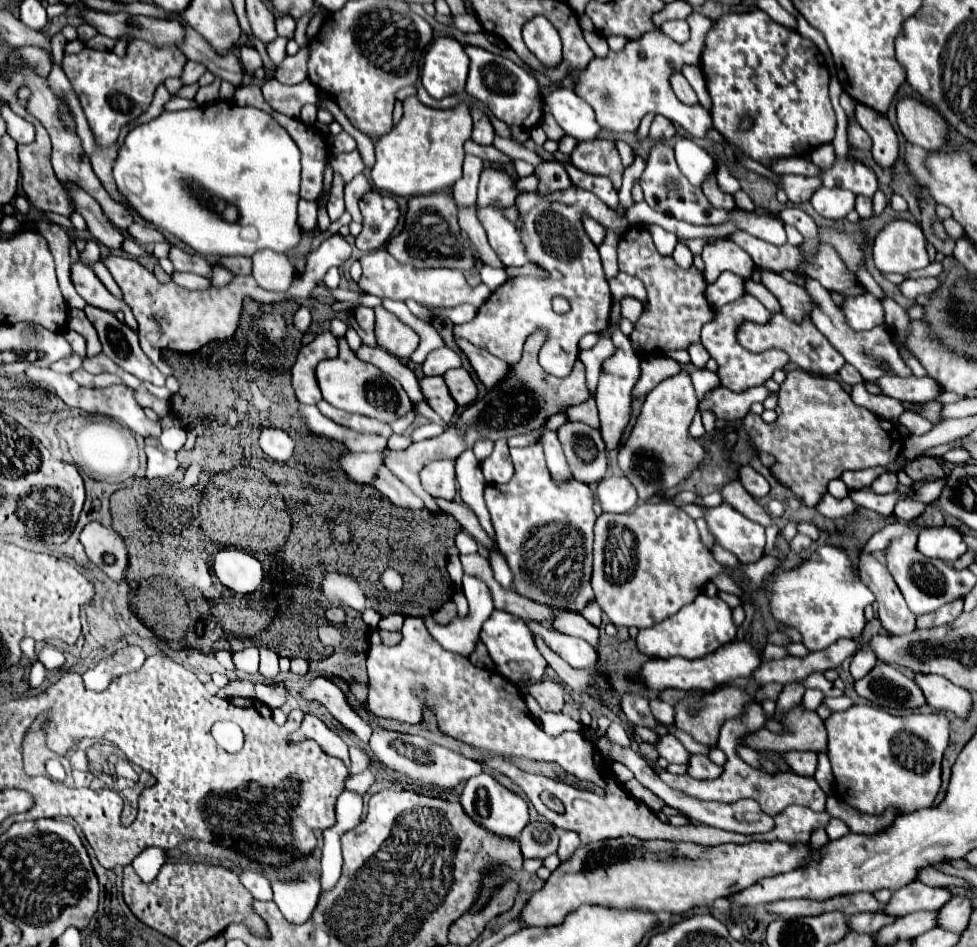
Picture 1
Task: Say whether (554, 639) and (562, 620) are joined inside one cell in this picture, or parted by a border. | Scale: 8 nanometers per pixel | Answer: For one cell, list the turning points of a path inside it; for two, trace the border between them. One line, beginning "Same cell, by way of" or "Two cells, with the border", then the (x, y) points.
Two cells, with the border (554, 628), (561, 633), (584, 639), (591, 647), (596, 649), (596, 652), (600, 653)

